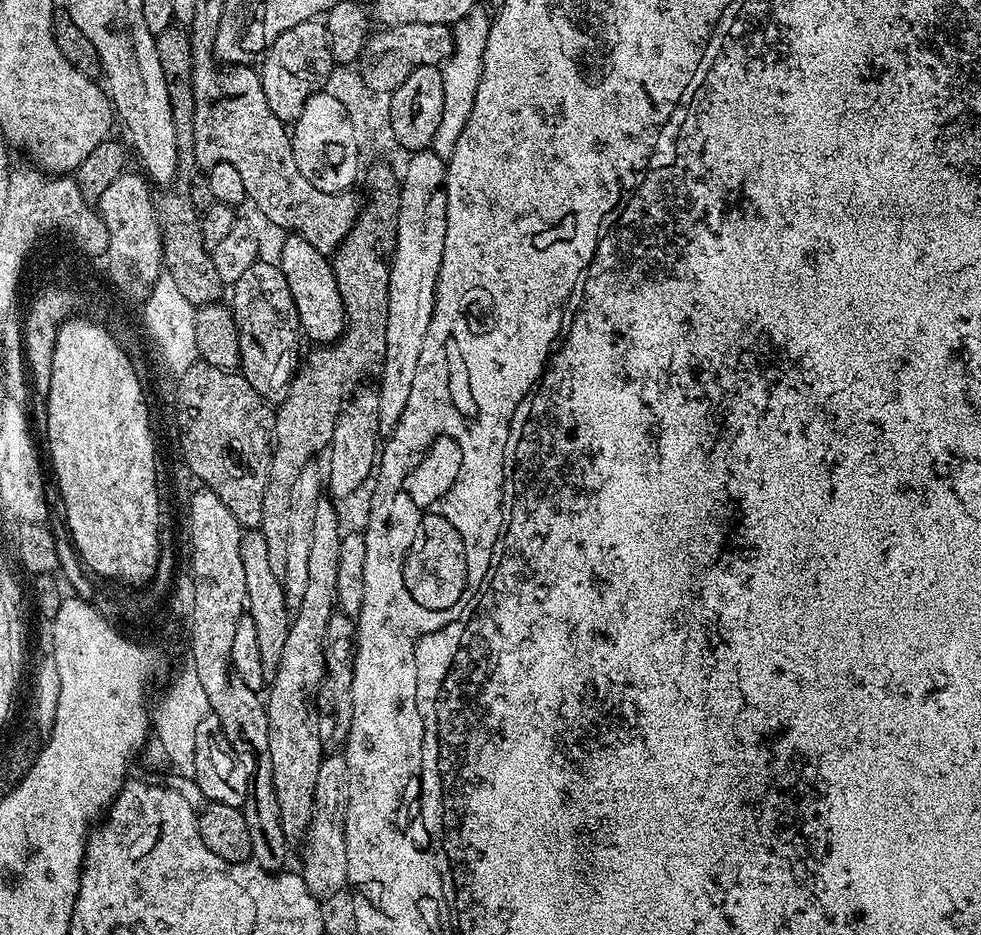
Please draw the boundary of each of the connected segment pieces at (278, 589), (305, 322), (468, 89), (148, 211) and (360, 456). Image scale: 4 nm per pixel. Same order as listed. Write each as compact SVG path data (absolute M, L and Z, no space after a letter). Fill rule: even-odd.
M248 530L240 537L242 567L246 574L246 614L254 618L258 633L258 651L262 658L262 674L271 678L278 670L278 661L282 659L282 649L286 647L286 634L292 625L290 605L284 596L281 577L274 574L266 555L266 538L259 530Z
M295 234L283 237L284 245L280 248L278 263L286 278L286 286L290 286L290 298L294 298L294 306L298 310L300 331L308 336L316 346L333 344L344 333L344 307L342 294L338 294L338 282L334 278L331 259L325 253L314 250L306 238Z
M477 6L470 14L466 14L452 28L452 57L445 60L440 73L442 74L442 123L438 126L438 134L434 134L431 151L439 153L443 160L448 161L454 154L454 146L458 142L458 134L466 126L466 118L470 118L470 110L478 94L478 82L482 78L482 58L486 54L486 38L492 25L489 13Z
M125 170L118 178L114 178L114 183L104 191L98 201L98 211L106 222L108 231L107 279L117 293L125 292L130 299L142 302L147 298L156 279L162 275L164 251L160 223L156 221L154 192L148 189L149 181L137 172Z
M357 387L356 391L348 397L344 409L338 414L332 443L326 452L326 457L328 456L326 488L327 491L329 488L333 492L331 495L337 501L354 495L364 483L367 485L378 464L378 445L382 440L382 433L378 426L378 391L375 387L364 387Z

